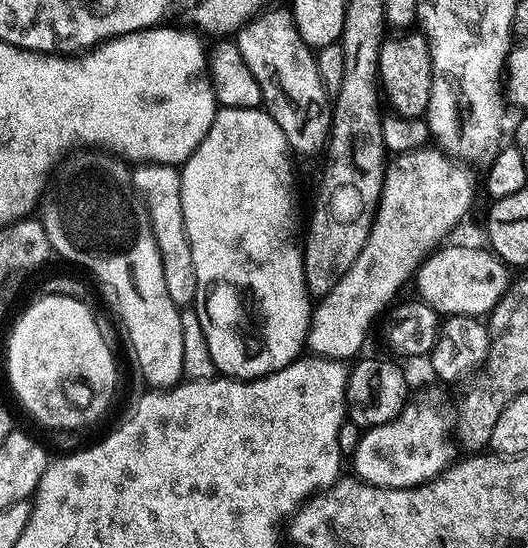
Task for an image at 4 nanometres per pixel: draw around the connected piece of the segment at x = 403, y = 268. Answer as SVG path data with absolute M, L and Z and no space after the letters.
M436 147L396 154L386 164L377 213L373 216L373 226L367 235L367 243L363 243L363 251L359 251L359 259L351 263L347 275L343 275L343 279L339 279L339 283L331 287L329 294L316 302L307 338L310 354L350 359L349 357L364 347L365 336L368 335L373 320L377 316L380 318L390 308L389 300L404 287L405 280L408 277L410 280L416 274L418 265L438 248L446 240L444 237L464 219L465 212L473 201L473 185L469 182L468 172L470 173L470 170L464 164L446 157Z

